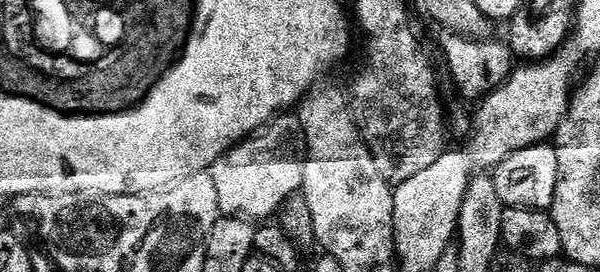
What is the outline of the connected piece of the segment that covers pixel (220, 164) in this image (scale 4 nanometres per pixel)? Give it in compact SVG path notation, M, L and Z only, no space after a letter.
M282 112L272 122L261 127L256 134L230 148L207 173L215 180L221 214L230 218L269 220L280 211L292 194L303 184L305 158L303 157L303 131L296 113Z

